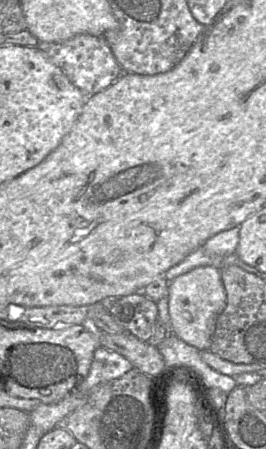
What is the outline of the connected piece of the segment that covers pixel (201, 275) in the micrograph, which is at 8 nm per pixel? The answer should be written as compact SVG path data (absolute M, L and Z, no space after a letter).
M210 265L199 266L169 282L171 331L198 350L209 350L216 321L226 306L226 292L220 270Z

